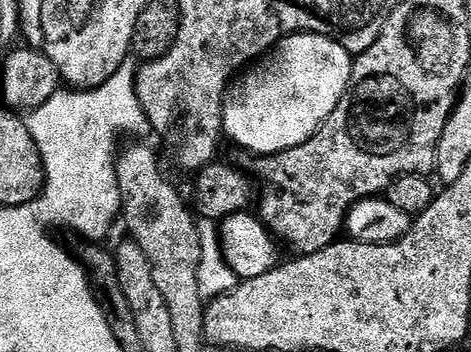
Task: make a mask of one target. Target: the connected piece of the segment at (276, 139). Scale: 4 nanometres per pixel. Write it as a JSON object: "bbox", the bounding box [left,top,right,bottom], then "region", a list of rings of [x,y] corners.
{"bbox":[223,32,353,156],"region":[[[314,32],[285,36],[231,85],[224,97],[223,135],[260,156],[302,146],[330,118],[348,91],[353,63],[353,57],[337,40]]]}

